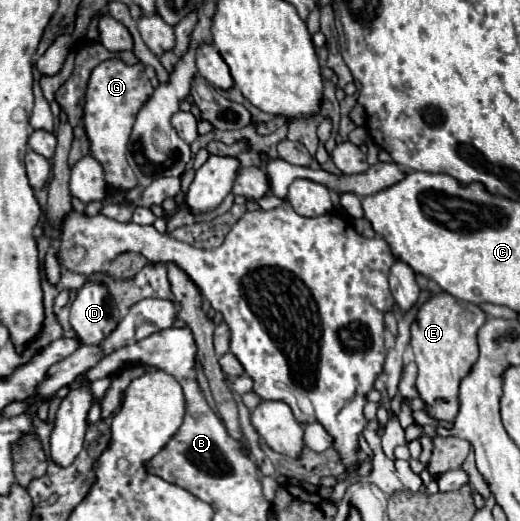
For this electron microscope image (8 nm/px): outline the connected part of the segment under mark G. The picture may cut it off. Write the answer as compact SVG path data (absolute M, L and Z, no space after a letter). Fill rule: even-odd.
M112 58L100 62L92 70L86 92L86 106L84 106L84 128L90 140L90 154L98 162L102 162L106 172L106 182L112 188L130 190L136 186L134 172L126 162L126 142L130 138L130 130L138 110L142 108L142 102L150 98L150 90L154 88L140 62L128 66L120 58Z

